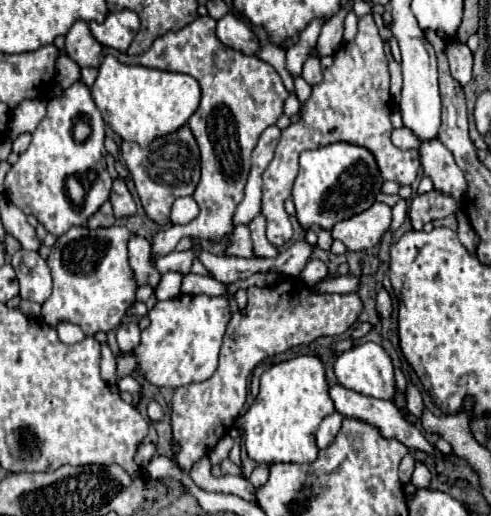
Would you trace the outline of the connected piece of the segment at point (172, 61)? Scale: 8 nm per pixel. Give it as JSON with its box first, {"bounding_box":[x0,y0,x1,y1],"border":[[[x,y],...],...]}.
{"bounding_box":[101,16,289,256],"border":[[[199,16],[183,30],[167,32],[165,36],[157,38],[153,46],[139,56],[129,56],[115,48],[103,48],[101,52],[101,56],[113,54],[123,64],[139,64],[157,70],[189,74],[203,90],[201,104],[189,118],[189,128],[201,150],[201,182],[193,194],[201,212],[185,226],[169,226],[159,230],[151,242],[153,254],[157,256],[175,250],[177,242],[185,236],[197,240],[219,240],[233,230],[231,218],[237,204],[243,200],[243,188],[251,168],[251,150],[255,148],[263,130],[275,124],[283,114],[283,102],[289,96],[285,86],[281,90],[281,78],[271,64],[257,56],[245,56],[239,50],[235,50],[233,58],[233,50],[221,44],[221,40],[217,48],[215,26],[217,20],[211,16]]]}

